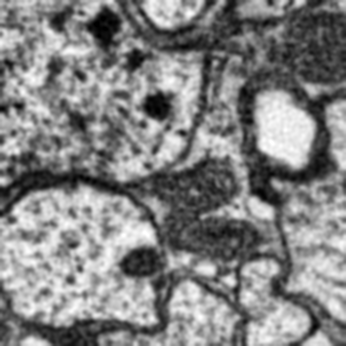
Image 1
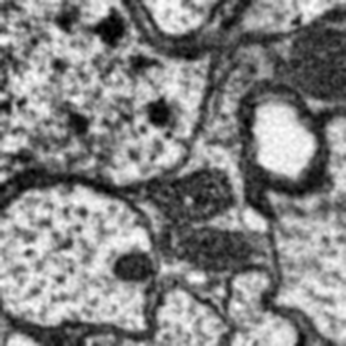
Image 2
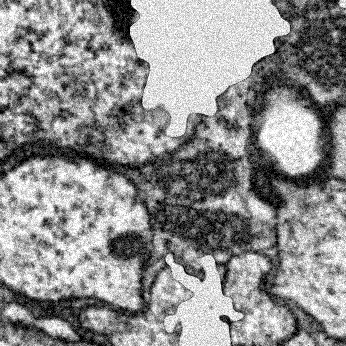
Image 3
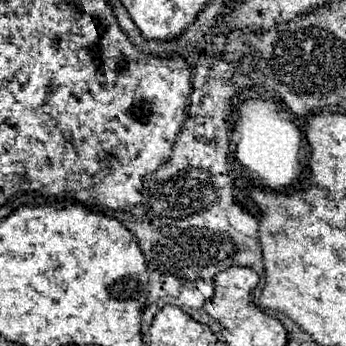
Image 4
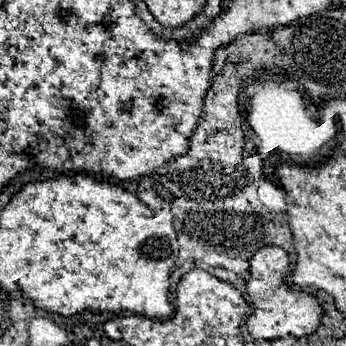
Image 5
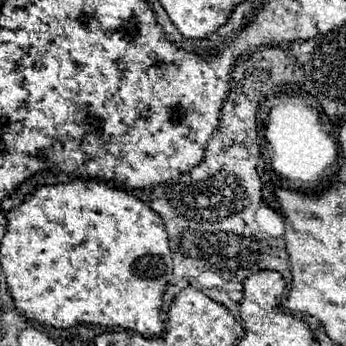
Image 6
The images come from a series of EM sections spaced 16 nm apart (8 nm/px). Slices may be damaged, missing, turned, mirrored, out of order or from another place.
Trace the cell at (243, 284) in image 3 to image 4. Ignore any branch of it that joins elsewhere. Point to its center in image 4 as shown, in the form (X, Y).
(263, 334)

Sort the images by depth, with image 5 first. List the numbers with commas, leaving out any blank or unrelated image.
5, 6, 2, 1, 4, 3

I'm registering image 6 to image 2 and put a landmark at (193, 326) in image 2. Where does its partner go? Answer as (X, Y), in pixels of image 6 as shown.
(206, 328)

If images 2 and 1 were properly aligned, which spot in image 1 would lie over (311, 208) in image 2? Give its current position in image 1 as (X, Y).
(315, 192)

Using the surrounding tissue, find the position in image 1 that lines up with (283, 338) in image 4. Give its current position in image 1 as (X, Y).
(310, 325)

